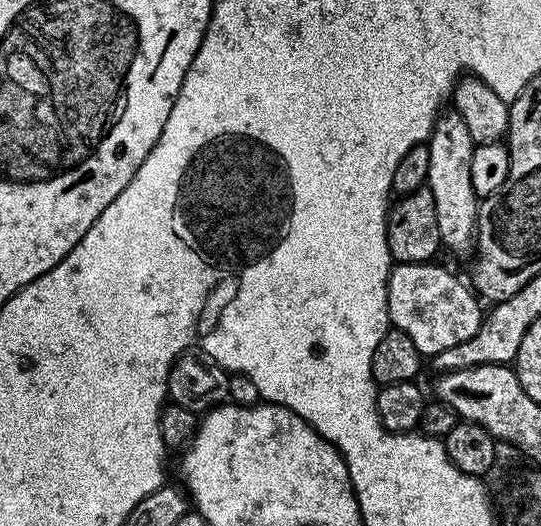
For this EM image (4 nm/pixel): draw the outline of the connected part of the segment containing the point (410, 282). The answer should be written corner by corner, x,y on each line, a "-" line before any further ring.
396,263
387,278
390,327
409,337
424,358
441,354
441,350
449,350
449,346
457,346
473,338
485,315
484,309
479,309
480,297
466,283
463,285
449,269
435,263

